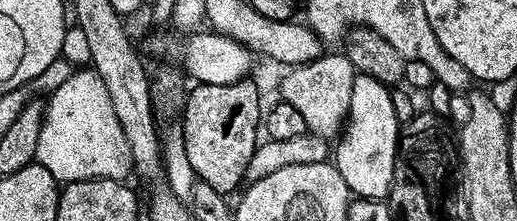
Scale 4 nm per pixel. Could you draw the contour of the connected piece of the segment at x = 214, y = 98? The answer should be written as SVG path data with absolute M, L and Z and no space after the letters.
M246 78L233 84L197 84L185 104L181 133L189 163L198 181L222 194L236 193L242 187L251 154L259 143L257 132L259 136L263 107L261 96L251 81Z

